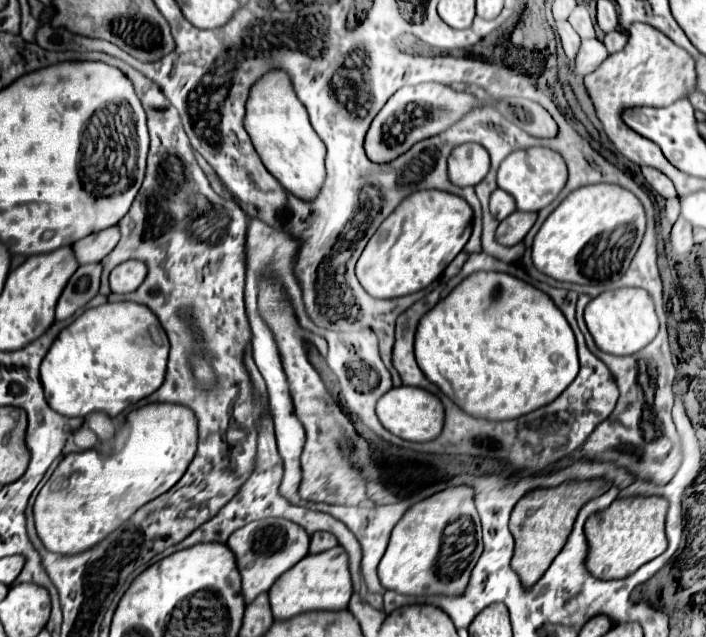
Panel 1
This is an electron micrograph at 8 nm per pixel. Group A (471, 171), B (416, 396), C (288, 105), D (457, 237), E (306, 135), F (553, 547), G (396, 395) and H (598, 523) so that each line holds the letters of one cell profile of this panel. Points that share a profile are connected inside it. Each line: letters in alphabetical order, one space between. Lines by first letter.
A
B G
C E
D
F
H

